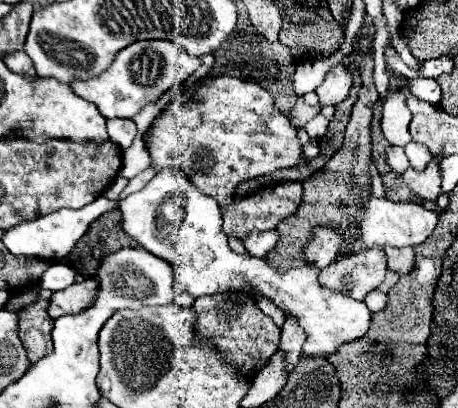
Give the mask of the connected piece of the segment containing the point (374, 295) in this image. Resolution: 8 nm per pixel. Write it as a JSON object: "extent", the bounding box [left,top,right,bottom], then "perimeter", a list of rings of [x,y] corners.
{"extent":[365,290,387,312],"perimeter":[[[373,290],[373,292],[365,298],[365,304],[367,304],[367,308],[369,308],[371,312],[381,312],[381,310],[385,308],[385,304],[387,304],[387,294],[383,294],[383,292],[379,292],[379,290]]]}

